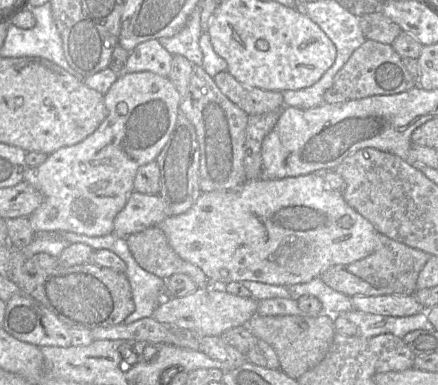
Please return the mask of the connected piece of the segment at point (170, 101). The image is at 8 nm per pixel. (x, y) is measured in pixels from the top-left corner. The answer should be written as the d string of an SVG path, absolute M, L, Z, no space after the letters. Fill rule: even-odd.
M149 71L118 74L117 80L112 84L108 92L104 95L104 102L108 110L108 114L101 125L83 141L75 145L62 147L56 150L52 154L48 155L48 158L44 163L37 167L28 168L25 172L23 181L26 181L34 186L43 195L42 204L28 217L33 230L36 233L66 231L90 237L100 237L112 234L115 217L125 207L130 194L134 191L134 178L137 170L147 163L155 161L159 153L166 145L176 125L178 115L180 113L180 104L182 99L183 98L179 94L175 85L168 77L163 77ZM119 103L127 104L128 111L126 114L120 115L118 113L117 106Z

